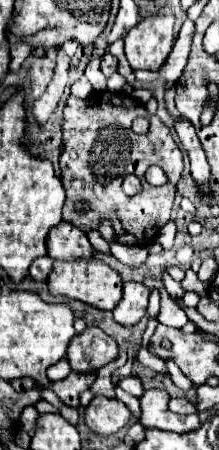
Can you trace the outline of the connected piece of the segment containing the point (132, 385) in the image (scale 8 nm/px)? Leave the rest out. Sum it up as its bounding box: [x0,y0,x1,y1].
[119,376,145,398]

